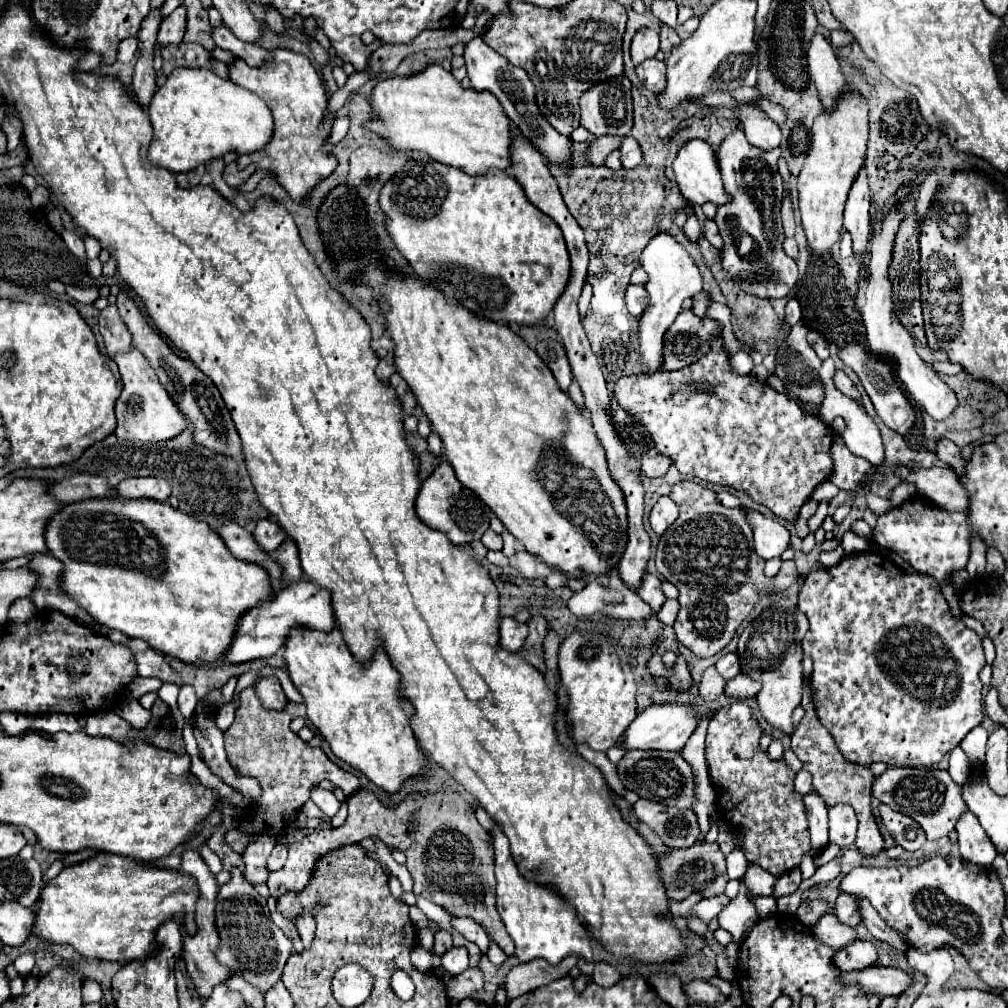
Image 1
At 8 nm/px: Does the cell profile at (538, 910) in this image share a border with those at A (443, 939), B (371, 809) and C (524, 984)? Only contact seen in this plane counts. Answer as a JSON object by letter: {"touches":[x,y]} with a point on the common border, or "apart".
{"A":"apart","B":{"touches":[495,898]},"C":{"touches":[549,962]}}

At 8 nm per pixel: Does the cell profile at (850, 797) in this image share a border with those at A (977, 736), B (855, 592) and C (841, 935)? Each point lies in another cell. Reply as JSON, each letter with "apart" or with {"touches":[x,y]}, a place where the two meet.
{"A":"apart","B":{"touches":[830,732]},"C":"apart"}

